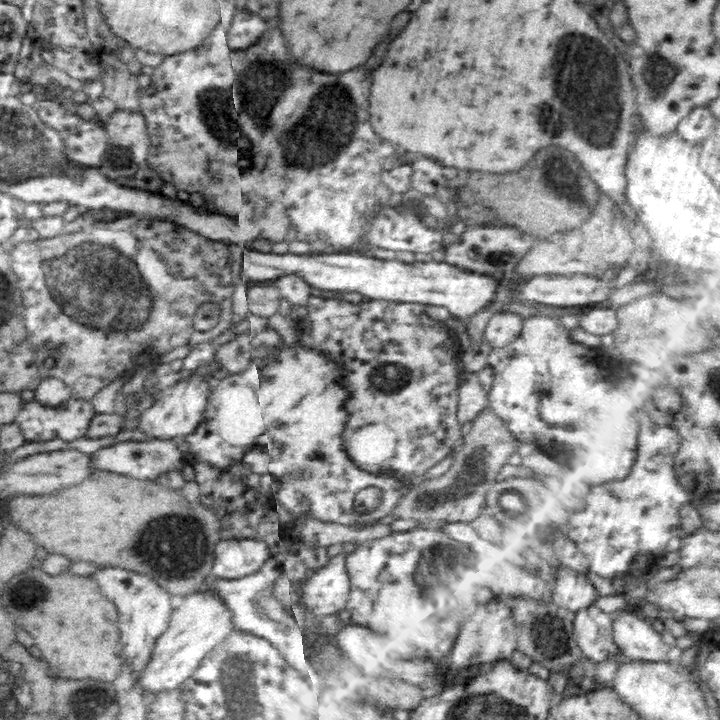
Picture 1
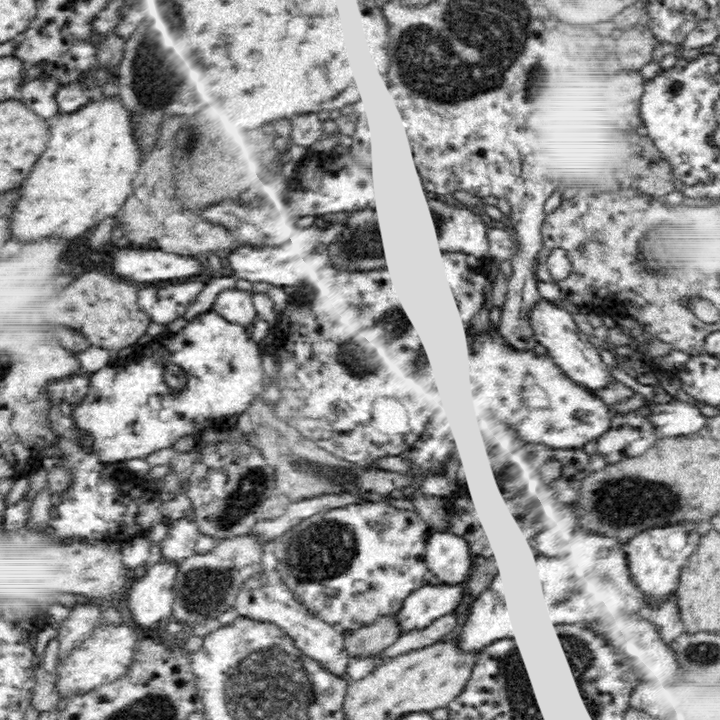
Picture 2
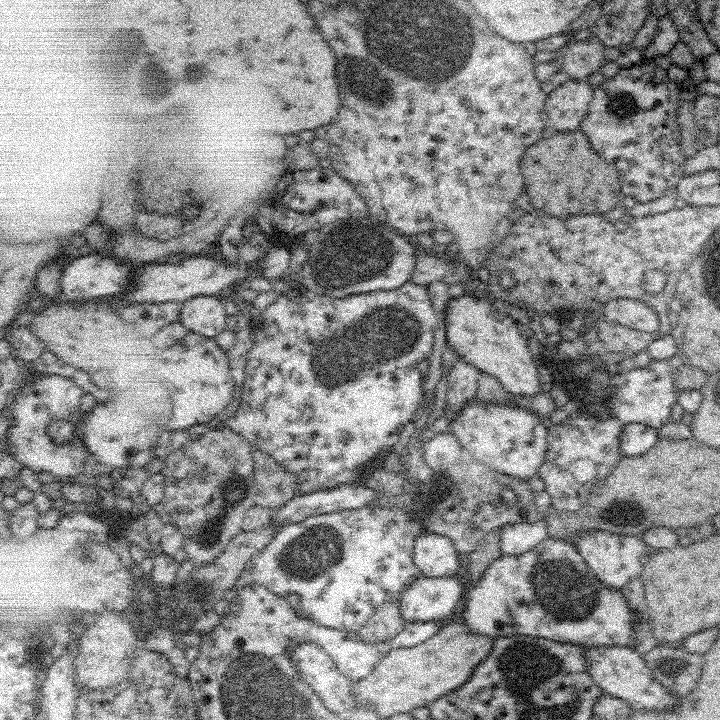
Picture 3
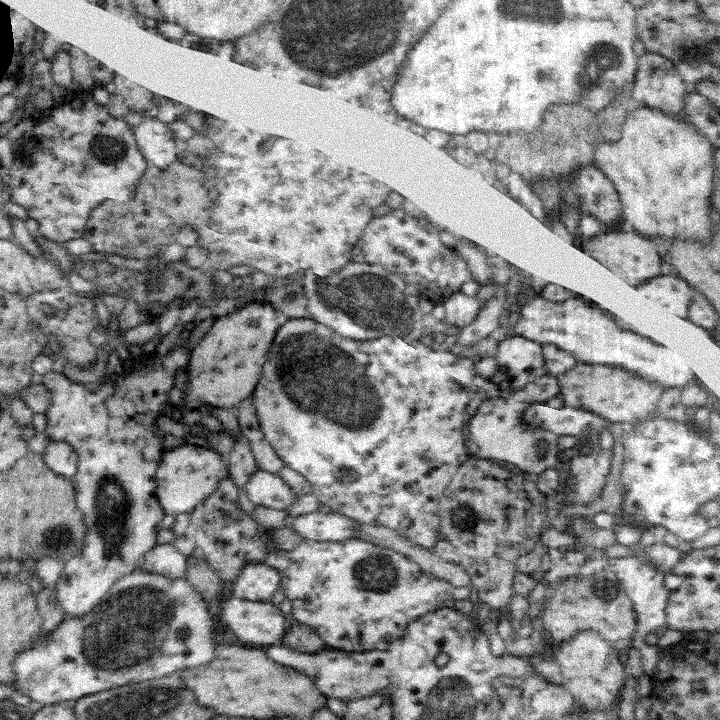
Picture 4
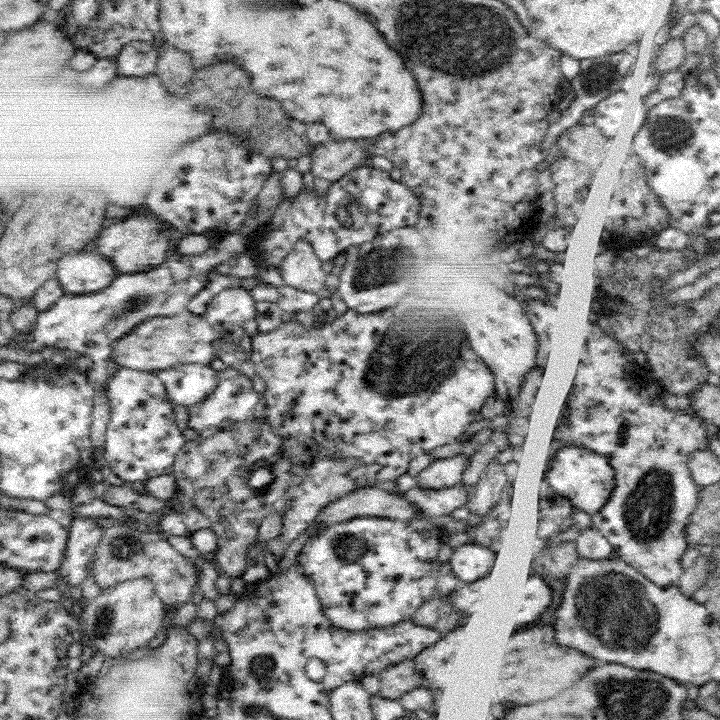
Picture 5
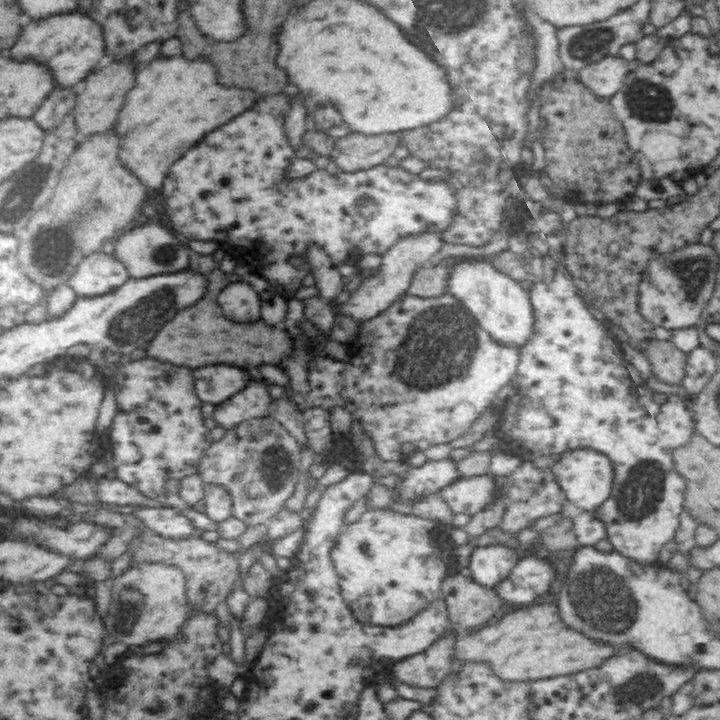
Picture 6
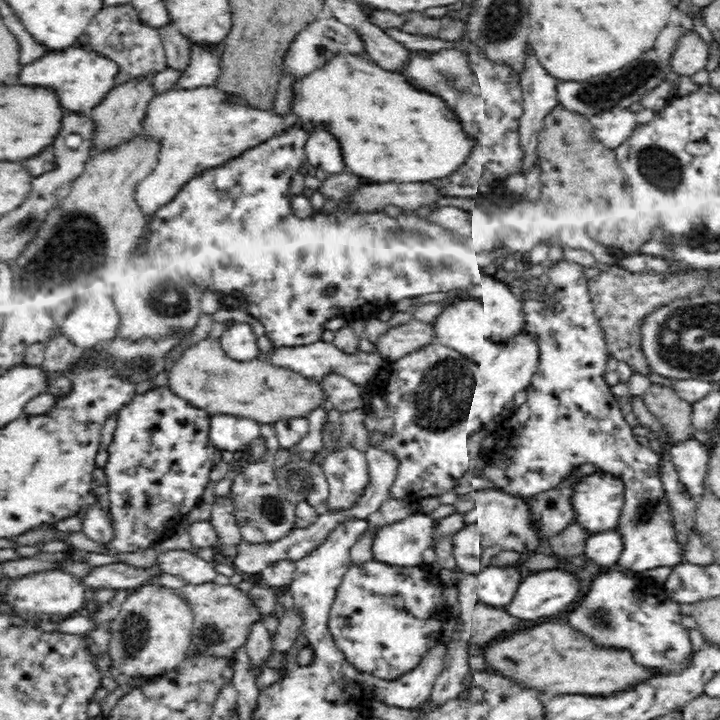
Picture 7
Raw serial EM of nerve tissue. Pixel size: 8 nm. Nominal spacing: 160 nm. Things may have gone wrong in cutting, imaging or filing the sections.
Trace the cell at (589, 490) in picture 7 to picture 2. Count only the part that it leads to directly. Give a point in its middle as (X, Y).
(485, 378)

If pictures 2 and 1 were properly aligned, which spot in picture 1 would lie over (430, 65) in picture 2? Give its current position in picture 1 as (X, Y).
(329, 120)

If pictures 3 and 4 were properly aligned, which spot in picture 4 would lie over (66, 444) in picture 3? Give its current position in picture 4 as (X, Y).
(632, 482)

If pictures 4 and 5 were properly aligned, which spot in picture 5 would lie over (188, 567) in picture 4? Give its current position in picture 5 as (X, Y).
(563, 555)

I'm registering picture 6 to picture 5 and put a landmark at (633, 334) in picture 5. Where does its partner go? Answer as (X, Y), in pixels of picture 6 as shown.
(605, 295)

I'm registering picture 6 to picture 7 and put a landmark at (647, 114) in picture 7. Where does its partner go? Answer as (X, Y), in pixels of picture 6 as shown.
(639, 61)

